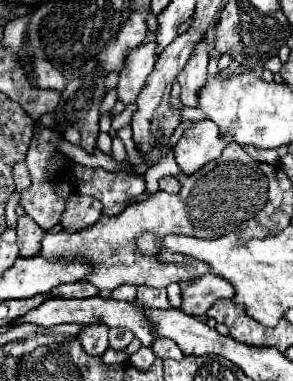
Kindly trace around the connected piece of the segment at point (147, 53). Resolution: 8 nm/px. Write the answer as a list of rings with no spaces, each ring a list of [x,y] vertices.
[[[148,42],[142,44],[138,48],[134,48],[134,52],[130,52],[130,56],[124,62],[124,68],[120,72],[120,80],[116,86],[118,92],[118,100],[124,104],[134,104],[140,90],[144,88],[144,82],[148,78],[148,74],[152,72],[154,64],[156,64],[156,44]]]

